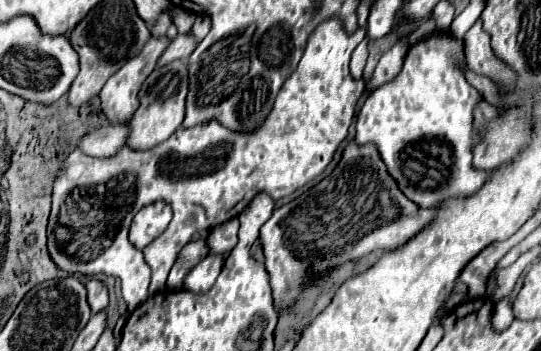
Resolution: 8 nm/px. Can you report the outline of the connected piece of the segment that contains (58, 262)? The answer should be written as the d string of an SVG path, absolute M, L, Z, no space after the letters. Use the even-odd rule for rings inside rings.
M339 18L323 20L309 36L305 54L299 60L295 72L285 80L283 88L279 90L269 116L253 132L233 132L221 126L217 120L211 120L193 128L179 128L169 140L147 152L125 148L113 158L93 158L83 154L81 150L71 152L63 162L59 178L55 180L53 210L47 226L47 250L55 266L69 274L95 276L101 272L105 276L121 278L121 294L131 312L141 302L145 302L147 290L149 294L165 290L165 280L177 260L177 254L195 236L195 232L213 230L215 226L239 216L259 192L267 192L273 200L279 200L323 174L327 164L333 160L335 150L345 140L349 124L353 122L355 106L363 94L363 80L353 80L353 76L349 74L351 52L363 38L363 28L359 28L355 34L347 34ZM151 200L169 202L173 208L173 220L163 236L153 240L141 252L129 242L127 232L133 216Z

